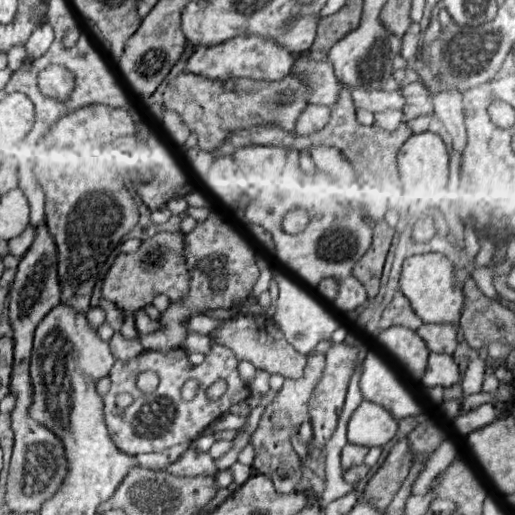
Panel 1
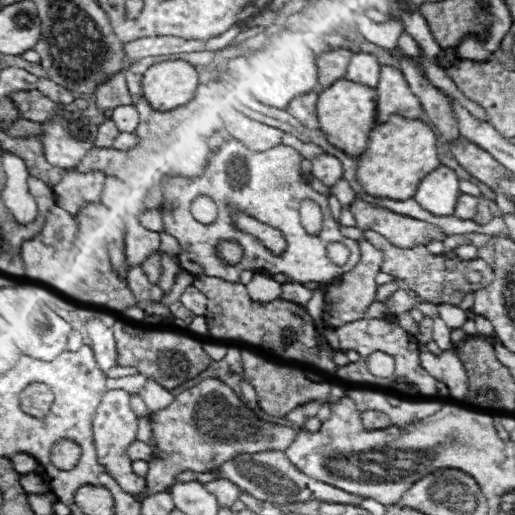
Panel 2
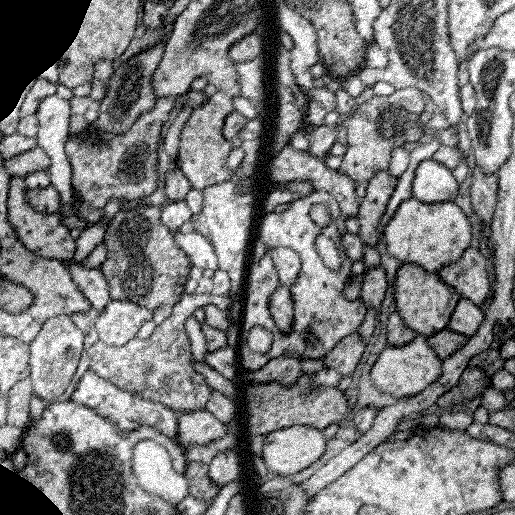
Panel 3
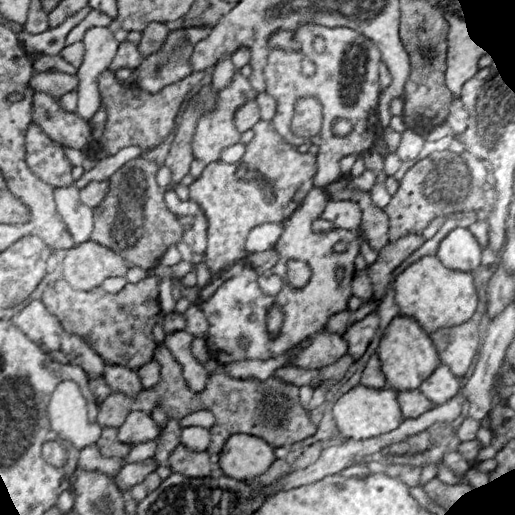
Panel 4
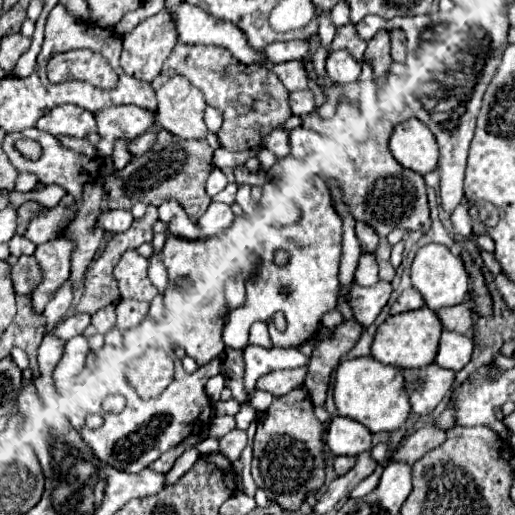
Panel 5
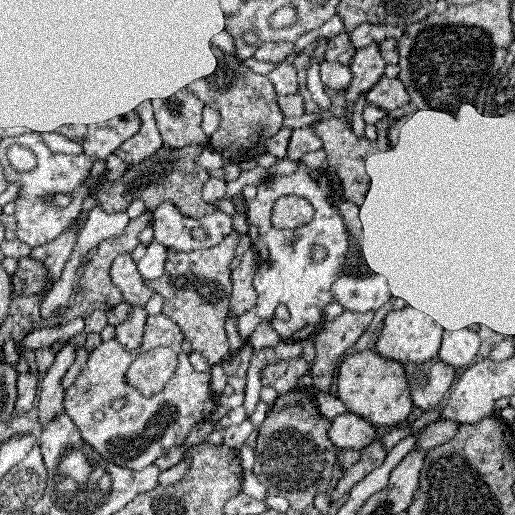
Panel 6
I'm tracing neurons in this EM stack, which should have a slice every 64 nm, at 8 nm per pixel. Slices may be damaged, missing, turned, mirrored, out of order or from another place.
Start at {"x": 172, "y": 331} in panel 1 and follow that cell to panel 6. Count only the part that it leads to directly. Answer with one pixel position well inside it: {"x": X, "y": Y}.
{"x": 195, "y": 291}

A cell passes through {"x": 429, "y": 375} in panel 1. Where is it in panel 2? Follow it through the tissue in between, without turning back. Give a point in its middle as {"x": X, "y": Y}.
{"x": 363, "y": 68}

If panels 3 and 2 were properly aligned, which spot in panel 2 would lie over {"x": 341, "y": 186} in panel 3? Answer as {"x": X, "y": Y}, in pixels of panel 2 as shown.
{"x": 370, "y": 257}

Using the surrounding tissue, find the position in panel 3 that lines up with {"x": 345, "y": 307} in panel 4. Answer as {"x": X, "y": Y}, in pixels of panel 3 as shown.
{"x": 344, "y": 275}

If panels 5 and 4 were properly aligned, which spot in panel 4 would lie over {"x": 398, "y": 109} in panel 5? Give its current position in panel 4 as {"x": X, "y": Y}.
{"x": 206, "y": 463}

